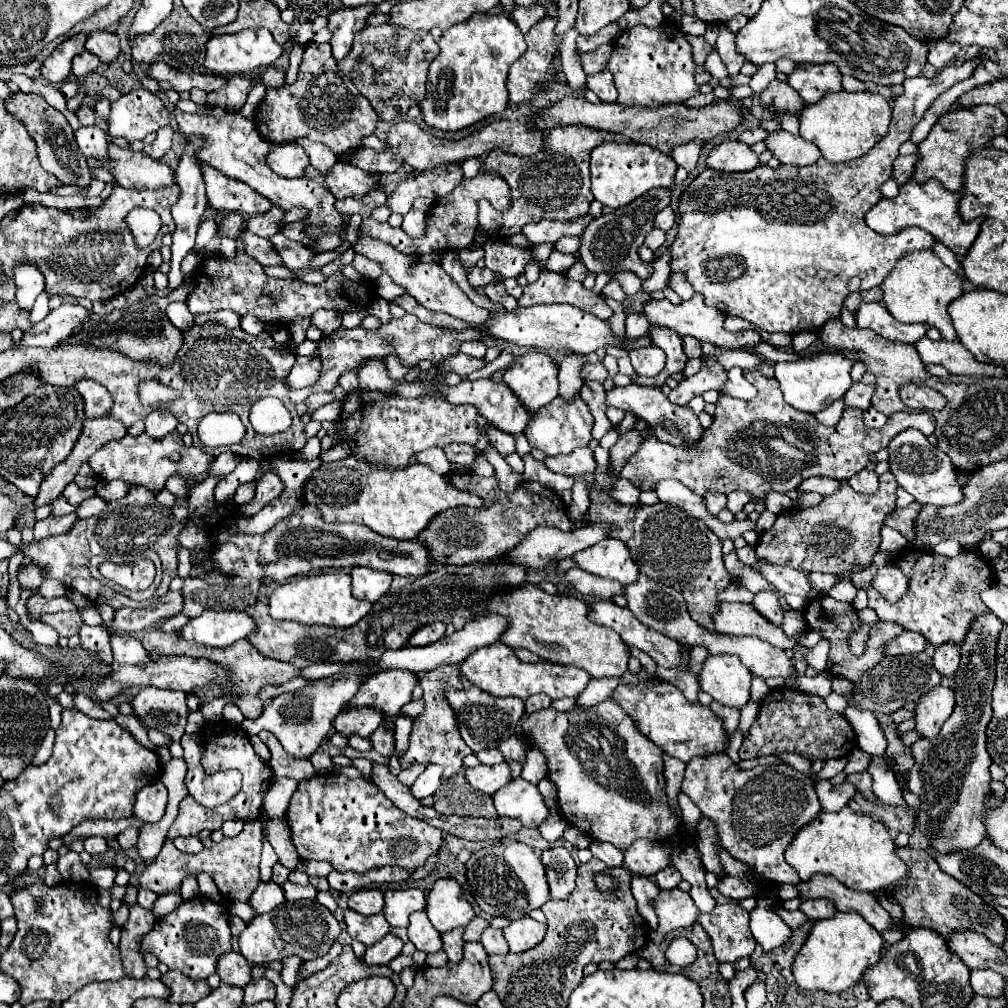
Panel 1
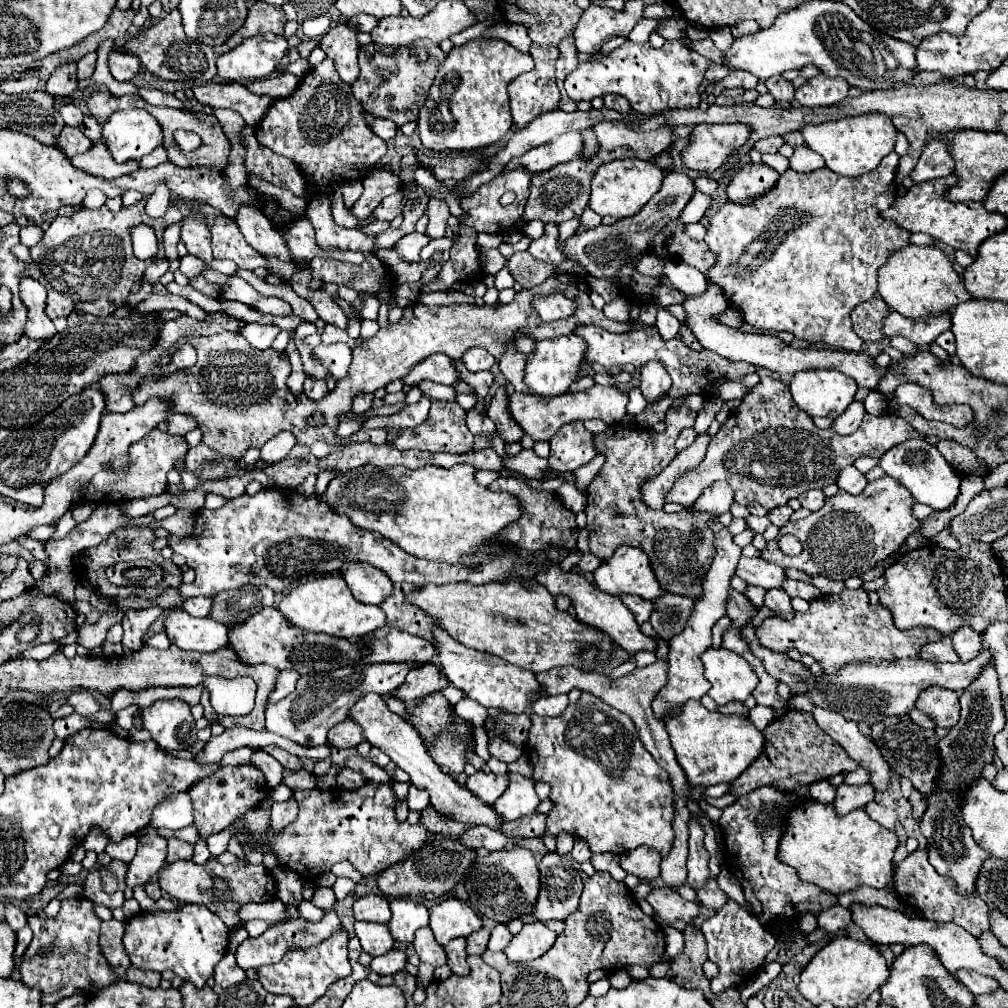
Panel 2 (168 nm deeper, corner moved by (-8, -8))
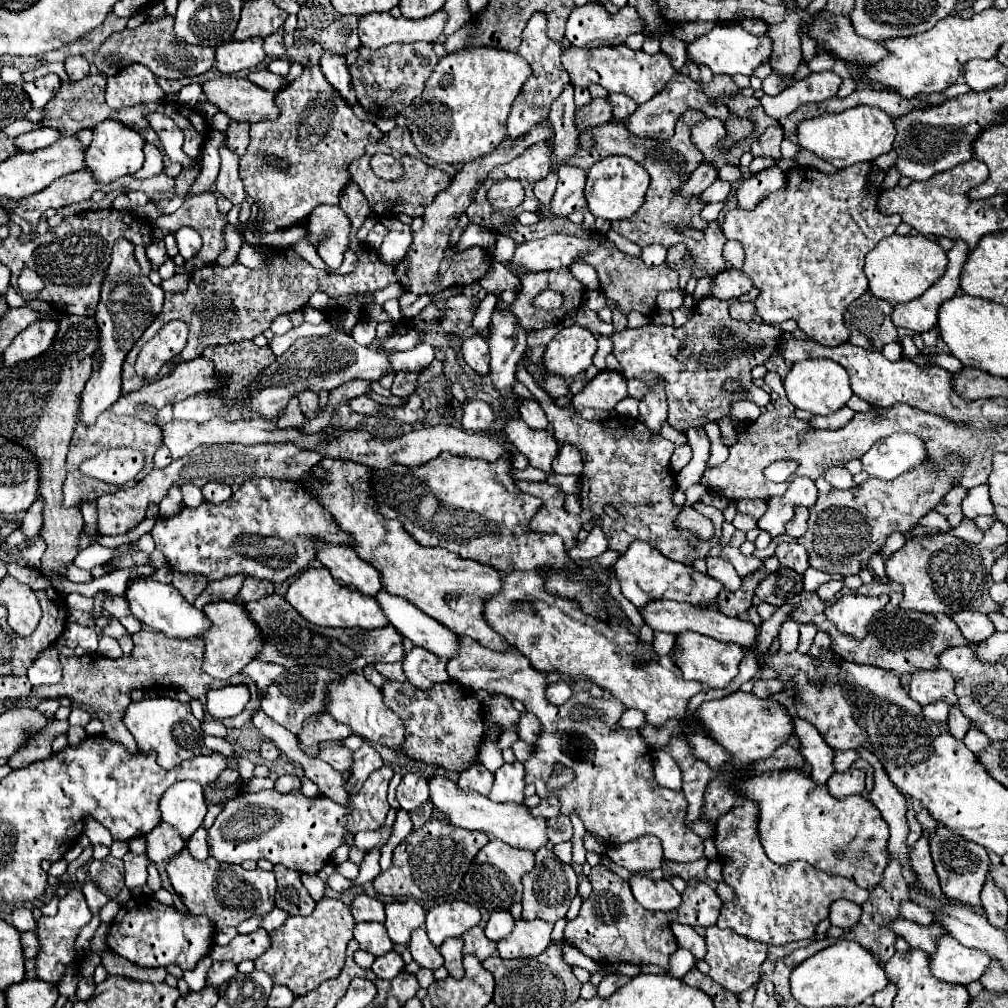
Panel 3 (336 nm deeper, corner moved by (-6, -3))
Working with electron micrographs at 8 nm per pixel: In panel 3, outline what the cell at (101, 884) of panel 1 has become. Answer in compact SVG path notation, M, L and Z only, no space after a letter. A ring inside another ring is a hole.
M126 853L122 857L124 861L124 877L126 877L126 887L132 889L132 887L144 887L146 885L146 879L148 879L148 873L146 873L146 867L150 865L150 859L146 853Z

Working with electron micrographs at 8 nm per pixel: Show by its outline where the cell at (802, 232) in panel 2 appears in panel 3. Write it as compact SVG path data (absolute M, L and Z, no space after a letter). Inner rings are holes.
M872 161L856 163L832 175L810 167L798 167L786 173L786 185L782 191L768 195L754 209L736 207L726 211L722 233L726 239L734 239L744 247L744 265L740 271L746 271L754 287L760 291L754 305L756 315L764 323L794 319L810 339L826 347L838 347L848 341L850 329L844 325L844 311L868 289L864 257L878 245L880 239L894 235L896 227L902 223L900 215L886 217L876 209L878 197L870 191L870 171Z

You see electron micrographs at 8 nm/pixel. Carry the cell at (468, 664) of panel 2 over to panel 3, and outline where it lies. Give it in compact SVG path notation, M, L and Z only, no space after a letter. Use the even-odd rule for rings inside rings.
M384 589L376 595L376 601L388 617L388 621L416 647L422 647L448 661L454 659L454 655L458 655L458 635L450 631L446 625L436 623L436 619L430 619L426 613L416 609L406 599L390 595Z

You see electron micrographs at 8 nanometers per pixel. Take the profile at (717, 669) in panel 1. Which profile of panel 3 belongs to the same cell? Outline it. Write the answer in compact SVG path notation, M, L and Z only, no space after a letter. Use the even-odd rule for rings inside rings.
M684 631L684 633L678 633L676 635L676 645L678 649L674 647L674 661L676 665L682 669L684 673L684 679L686 681L698 681L698 683L704 683L712 689L724 689L730 685L730 681L738 675L738 665L744 657L744 651L734 645L734 643L722 643L714 637L708 637L708 635L698 635L694 631Z

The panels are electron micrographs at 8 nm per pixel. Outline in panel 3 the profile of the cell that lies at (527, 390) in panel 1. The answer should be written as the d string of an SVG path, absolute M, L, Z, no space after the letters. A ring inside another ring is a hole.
M572 325L564 327L548 343L542 355L542 363L548 375L572 379L592 365L594 353L596 353L594 333L580 325Z

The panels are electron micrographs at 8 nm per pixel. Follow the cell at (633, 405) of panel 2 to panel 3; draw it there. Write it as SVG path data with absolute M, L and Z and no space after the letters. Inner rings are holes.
M626 397L615 407L617 414L626 415L626 417L638 417L638 399Z

